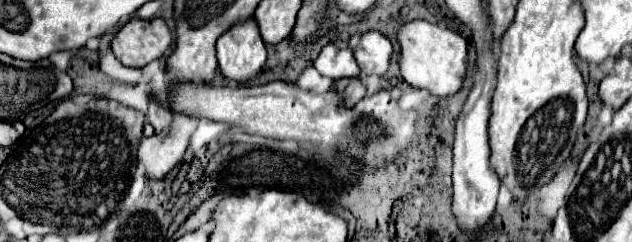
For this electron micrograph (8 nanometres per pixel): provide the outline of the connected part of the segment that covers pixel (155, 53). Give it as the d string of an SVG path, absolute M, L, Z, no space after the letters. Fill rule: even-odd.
M161 17L157 19L131 19L111 41L111 51L113 55L127 67L145 67L147 63L151 63L153 59L159 59L171 45L171 31L165 25L165 21Z

